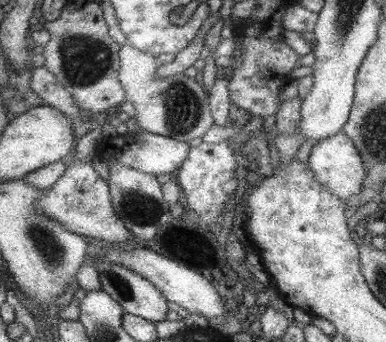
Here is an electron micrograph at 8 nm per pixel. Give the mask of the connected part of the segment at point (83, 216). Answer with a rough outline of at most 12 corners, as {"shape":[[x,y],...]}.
{"shape":[[74,160],[35,202],[38,214],[115,247],[135,237],[109,184]]}

